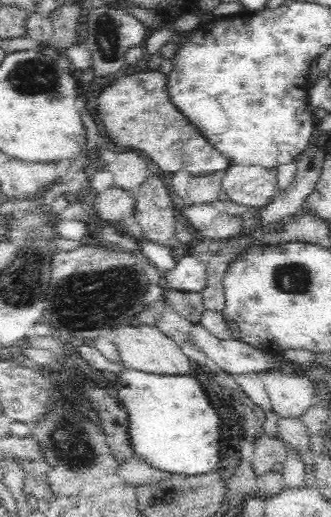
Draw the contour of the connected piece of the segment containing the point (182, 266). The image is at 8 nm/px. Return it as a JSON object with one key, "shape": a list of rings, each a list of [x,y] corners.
{"shape":[[[193,254],[184,255],[176,263],[176,268],[166,274],[166,280],[170,284],[171,289],[181,290],[182,292],[202,293],[202,290],[206,287],[207,264],[197,260]]]}

